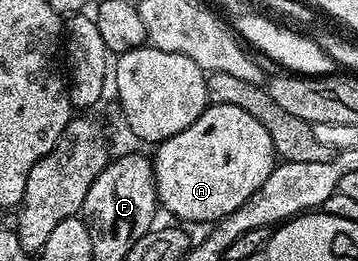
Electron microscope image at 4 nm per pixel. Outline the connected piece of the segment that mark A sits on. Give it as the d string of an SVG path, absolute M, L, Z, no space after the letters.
M207 104L192 127L184 127L180 135L157 142L155 149L158 150L152 153L152 160L158 204L179 217L174 218L179 222L217 223L232 215L236 207L244 207L260 191L276 164L272 135L248 111L227 105Z

